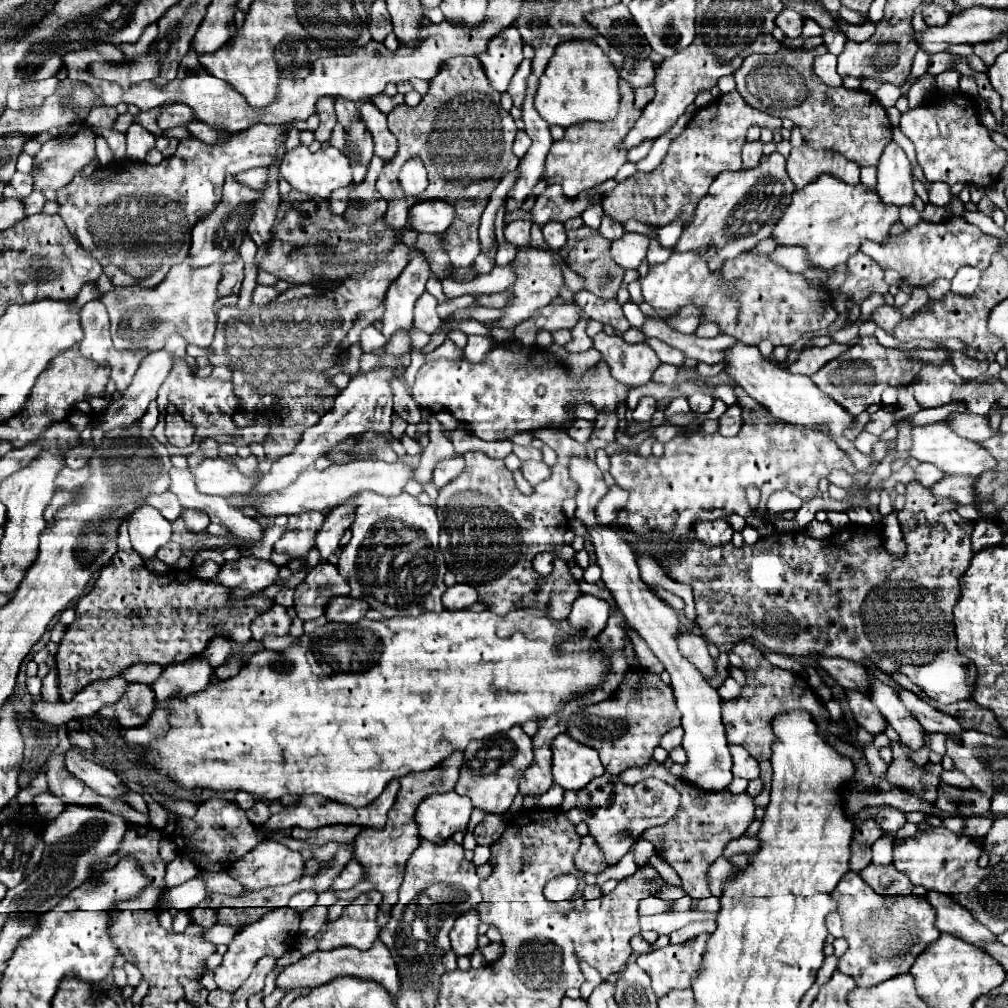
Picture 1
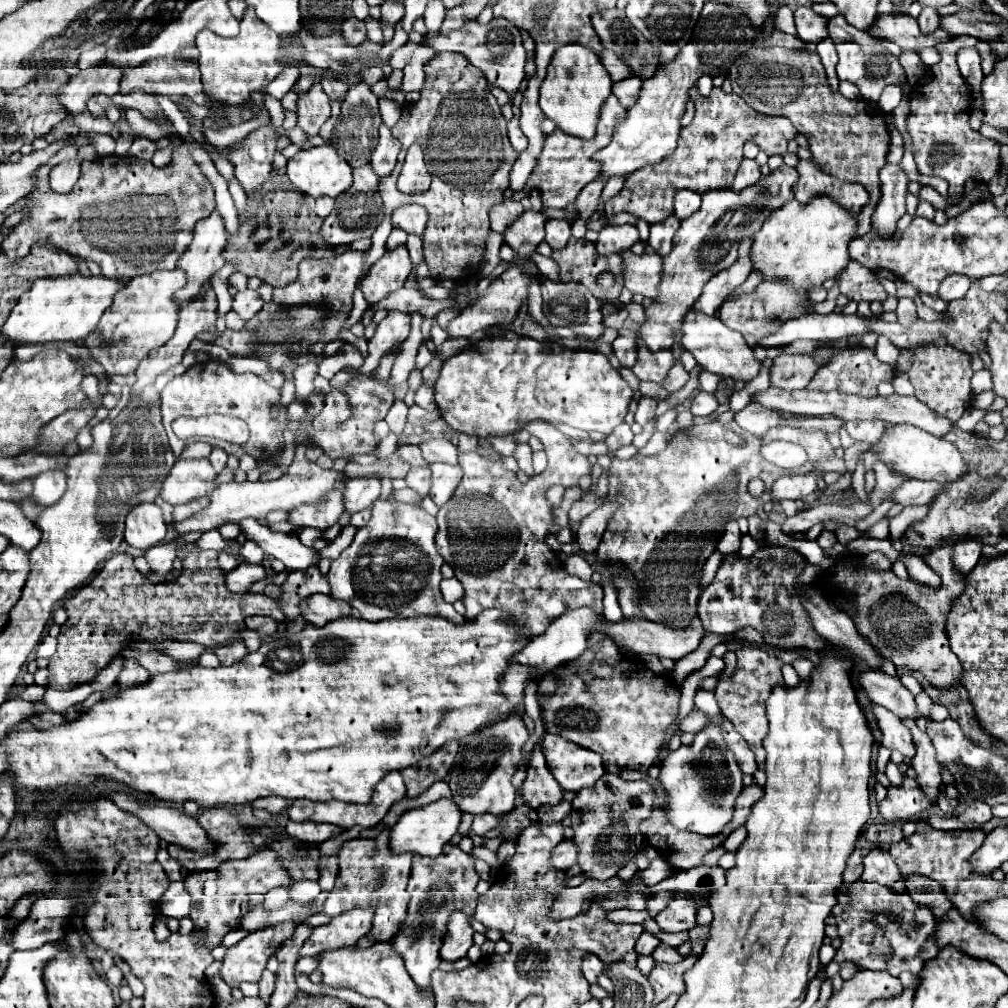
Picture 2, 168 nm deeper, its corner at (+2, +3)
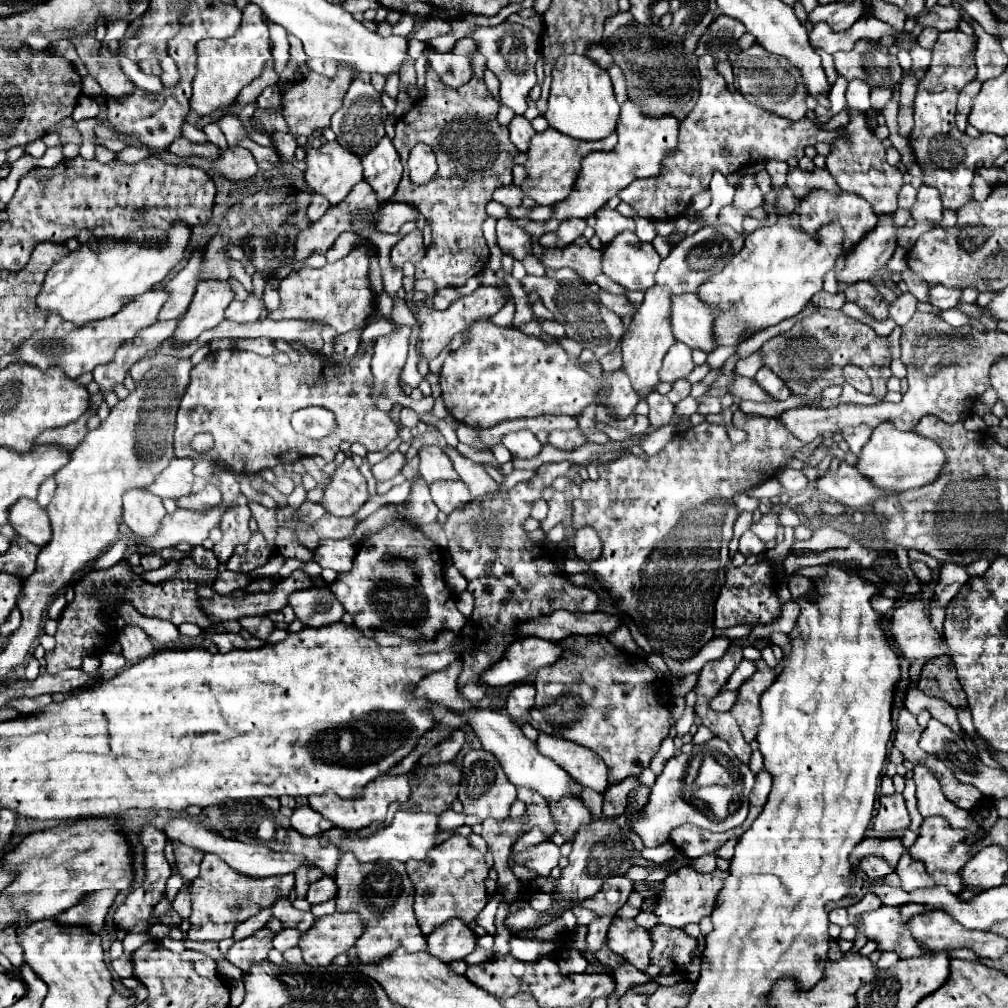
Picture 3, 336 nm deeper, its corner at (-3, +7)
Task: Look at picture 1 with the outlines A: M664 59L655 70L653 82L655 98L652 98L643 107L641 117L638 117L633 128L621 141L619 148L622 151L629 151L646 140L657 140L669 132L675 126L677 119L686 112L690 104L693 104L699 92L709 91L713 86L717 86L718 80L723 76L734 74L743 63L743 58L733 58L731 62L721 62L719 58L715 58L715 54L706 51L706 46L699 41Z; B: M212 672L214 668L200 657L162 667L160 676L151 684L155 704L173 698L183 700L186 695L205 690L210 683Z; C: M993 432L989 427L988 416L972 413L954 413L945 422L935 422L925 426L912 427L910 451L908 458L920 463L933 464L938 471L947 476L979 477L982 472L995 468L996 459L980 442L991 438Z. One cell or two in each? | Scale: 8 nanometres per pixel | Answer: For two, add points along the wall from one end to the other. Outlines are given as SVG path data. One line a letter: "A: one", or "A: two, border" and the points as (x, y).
A: one
B: one
C: two, border (945, 422), (959, 436), (979, 443)

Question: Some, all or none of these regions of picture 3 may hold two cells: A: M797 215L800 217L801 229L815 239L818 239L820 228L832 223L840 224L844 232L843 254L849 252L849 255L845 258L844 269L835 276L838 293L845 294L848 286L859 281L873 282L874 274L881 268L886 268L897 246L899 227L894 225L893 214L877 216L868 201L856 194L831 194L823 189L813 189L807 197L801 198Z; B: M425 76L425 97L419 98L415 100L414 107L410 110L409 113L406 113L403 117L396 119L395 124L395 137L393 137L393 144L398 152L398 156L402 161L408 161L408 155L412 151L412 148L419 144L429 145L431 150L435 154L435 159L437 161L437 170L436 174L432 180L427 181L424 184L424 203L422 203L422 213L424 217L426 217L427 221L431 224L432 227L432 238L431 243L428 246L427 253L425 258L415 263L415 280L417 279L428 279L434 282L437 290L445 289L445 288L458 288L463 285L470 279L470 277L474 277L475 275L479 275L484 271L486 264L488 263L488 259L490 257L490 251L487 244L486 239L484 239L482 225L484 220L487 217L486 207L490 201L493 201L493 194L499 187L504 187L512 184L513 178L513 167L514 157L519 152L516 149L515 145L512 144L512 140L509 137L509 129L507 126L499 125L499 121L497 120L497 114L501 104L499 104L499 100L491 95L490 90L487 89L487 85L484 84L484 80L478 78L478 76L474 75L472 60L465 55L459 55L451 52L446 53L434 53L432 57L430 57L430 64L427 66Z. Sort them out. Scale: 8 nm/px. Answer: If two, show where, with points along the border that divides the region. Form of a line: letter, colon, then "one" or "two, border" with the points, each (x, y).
A: two, border (878, 216), (876, 223), (849, 252)
B: two, border (428, 66), (449, 87), (459, 86), (474, 75)

